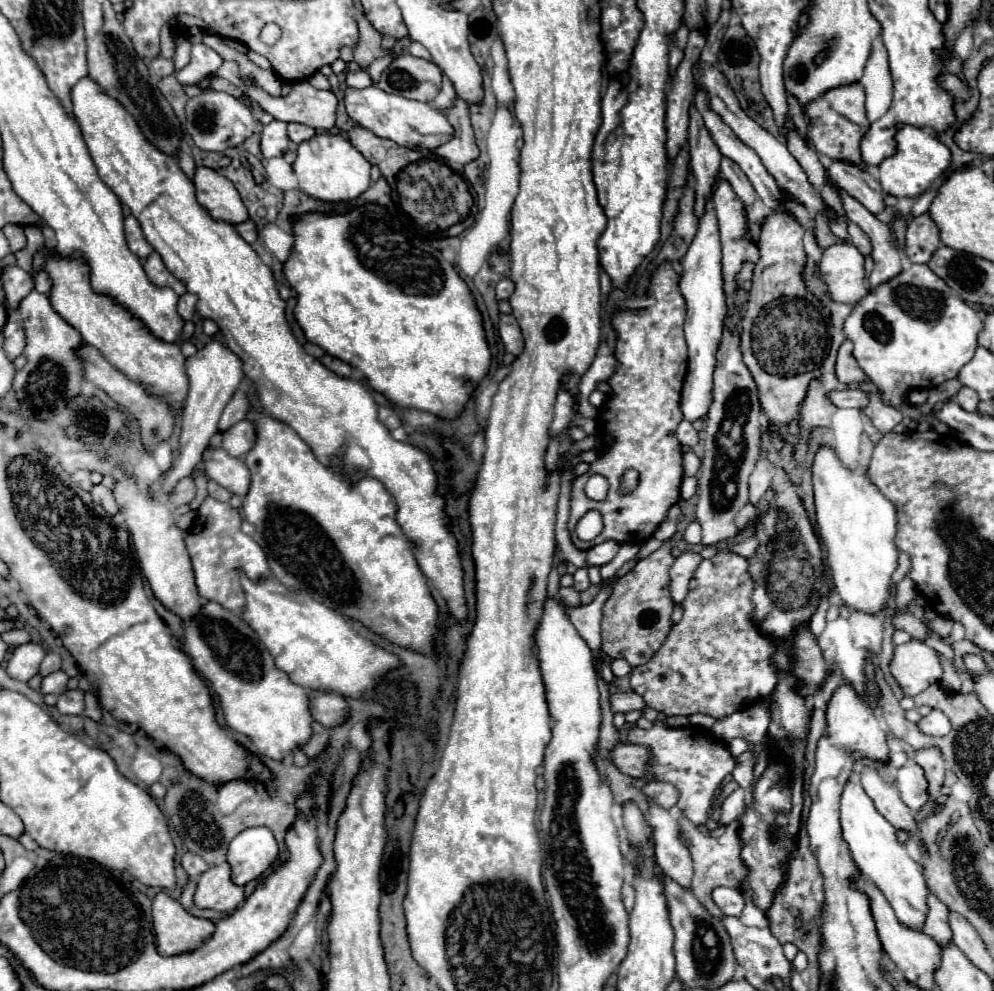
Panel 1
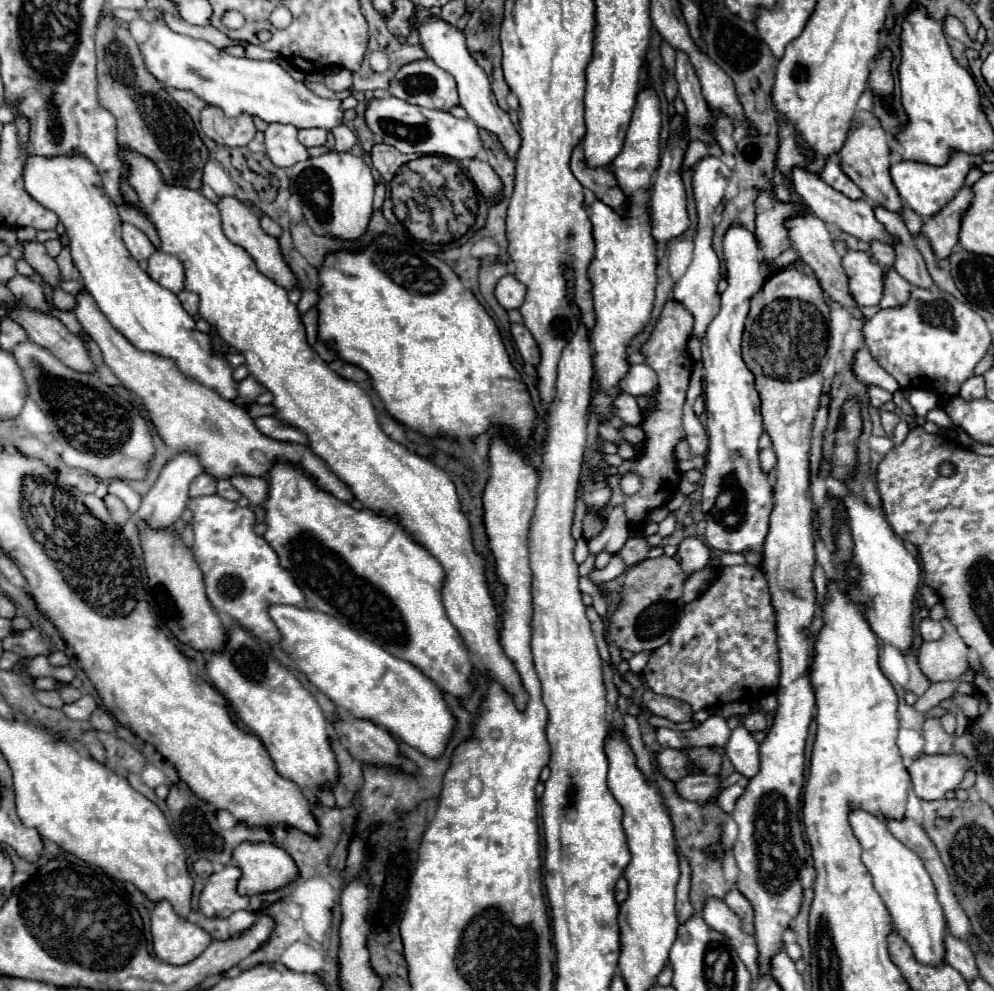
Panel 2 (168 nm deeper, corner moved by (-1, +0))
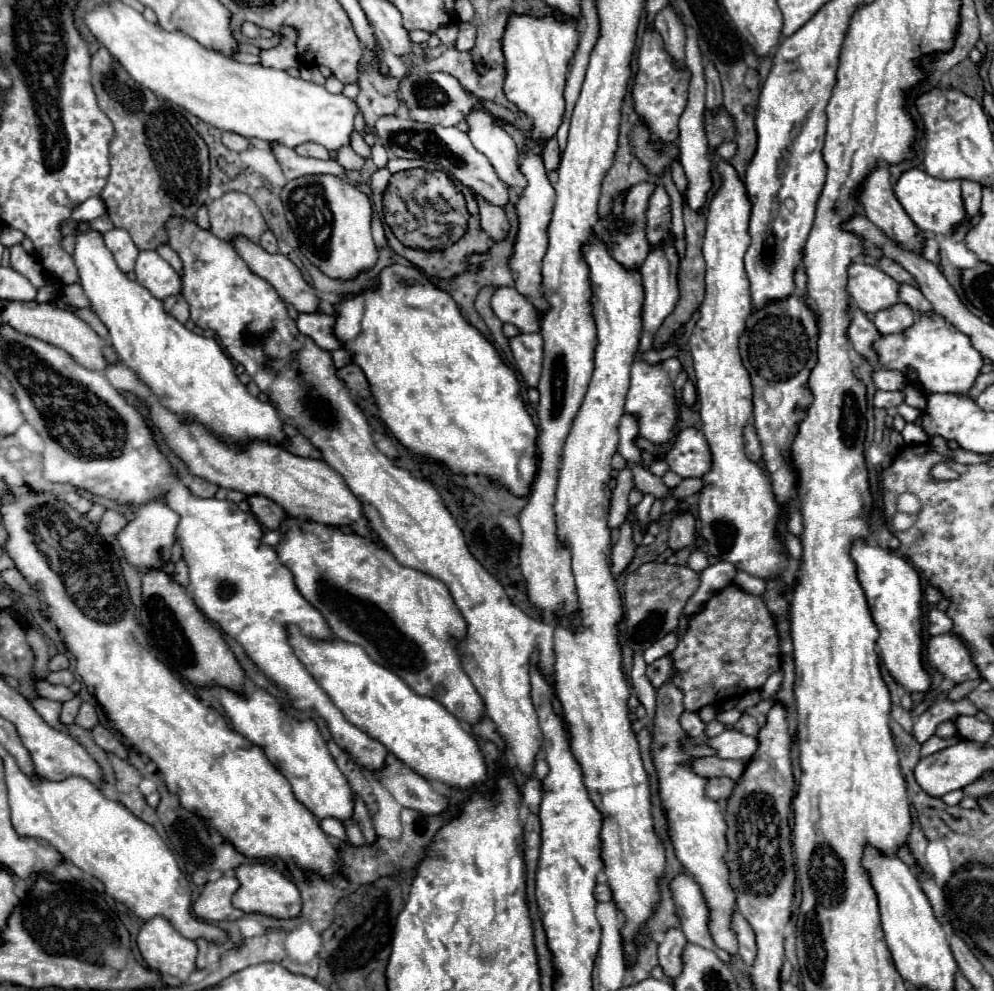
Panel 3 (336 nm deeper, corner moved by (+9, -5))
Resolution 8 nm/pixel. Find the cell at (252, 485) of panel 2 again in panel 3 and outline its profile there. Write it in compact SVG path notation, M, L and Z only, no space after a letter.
M247 496L247 502L251 506L251 512L257 516L257 520L267 528L267 530L277 530L281 520L285 518L285 510L277 506L273 500L265 496Z

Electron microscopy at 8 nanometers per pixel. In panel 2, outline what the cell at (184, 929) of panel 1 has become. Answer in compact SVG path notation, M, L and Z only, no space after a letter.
M159 901L151 913L153 953L171 965L185 965L199 957L211 943L211 937L191 921L181 921L171 903Z

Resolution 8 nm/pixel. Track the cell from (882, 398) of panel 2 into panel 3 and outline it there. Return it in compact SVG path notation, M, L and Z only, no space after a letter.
M877 390L875 396L873 396L873 406L875 408L889 410L889 408L899 406L901 402L903 402L903 394L899 390L897 392L881 392L881 390Z

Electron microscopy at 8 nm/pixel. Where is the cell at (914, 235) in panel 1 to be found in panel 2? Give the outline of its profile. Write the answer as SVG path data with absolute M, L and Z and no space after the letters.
M963 187L935 217L925 219L923 235L931 241L931 247L939 259L945 259L953 253L953 247L959 243L959 229L965 211L973 199L971 187Z

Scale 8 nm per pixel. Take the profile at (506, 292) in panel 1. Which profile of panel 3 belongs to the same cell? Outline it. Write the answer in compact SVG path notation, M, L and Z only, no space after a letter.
M497 288L491 298L491 308L501 322L511 322L521 332L539 332L535 308L515 288Z

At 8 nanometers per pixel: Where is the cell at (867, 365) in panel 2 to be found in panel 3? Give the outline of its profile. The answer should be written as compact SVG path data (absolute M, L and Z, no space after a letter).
M875 368L873 370L873 384L877 386L877 390L901 390L903 386L907 386L907 378L897 370Z

